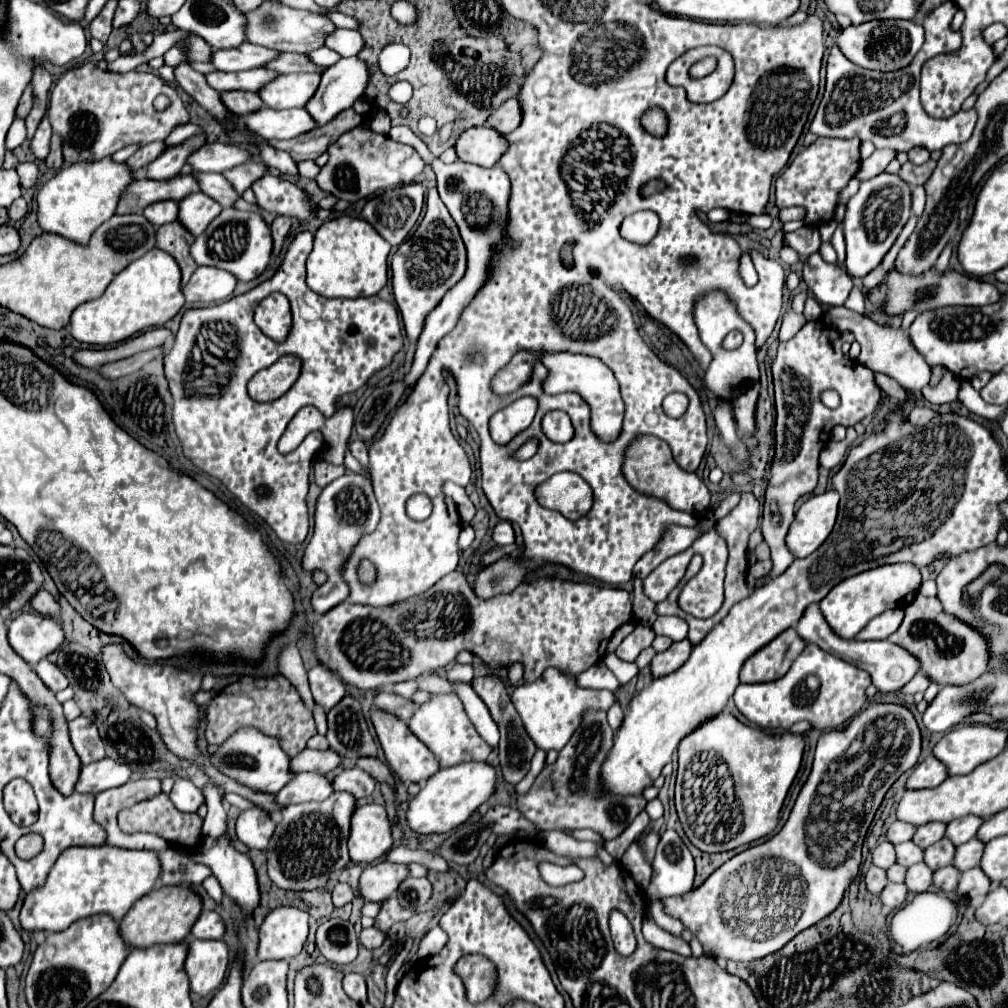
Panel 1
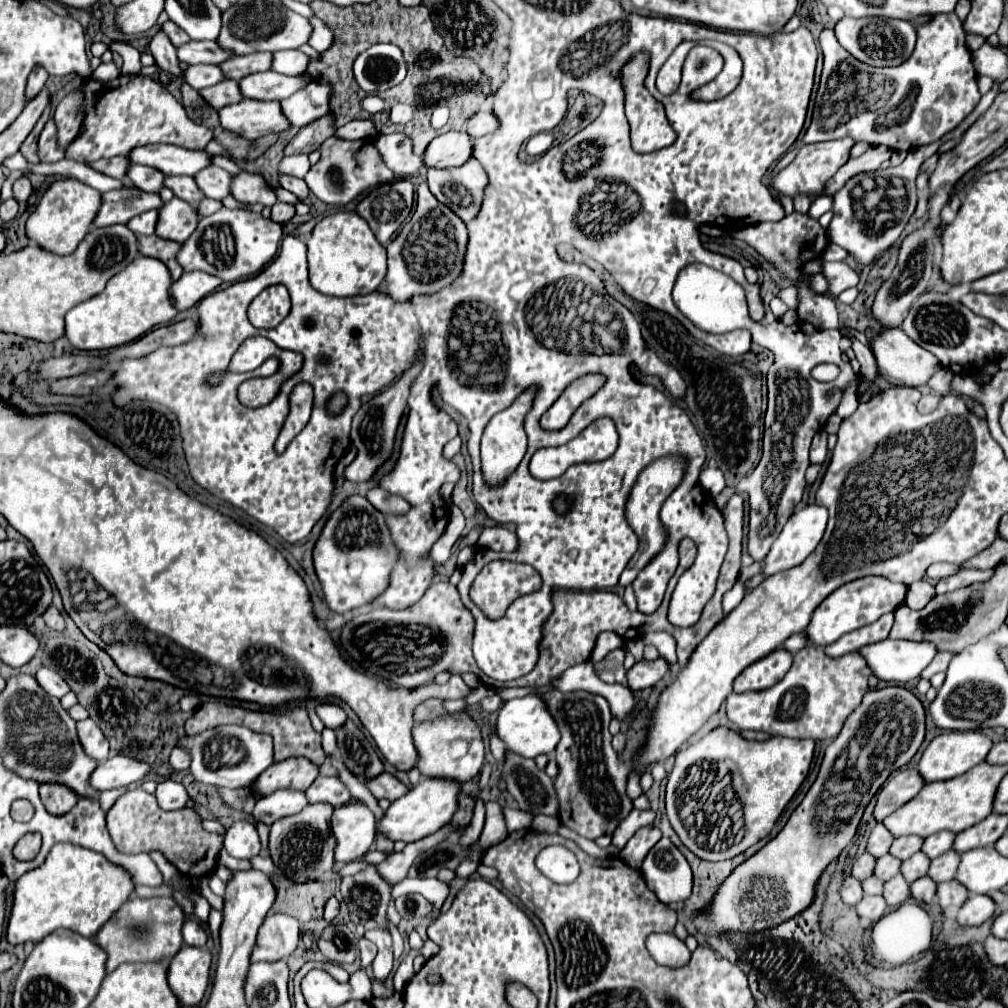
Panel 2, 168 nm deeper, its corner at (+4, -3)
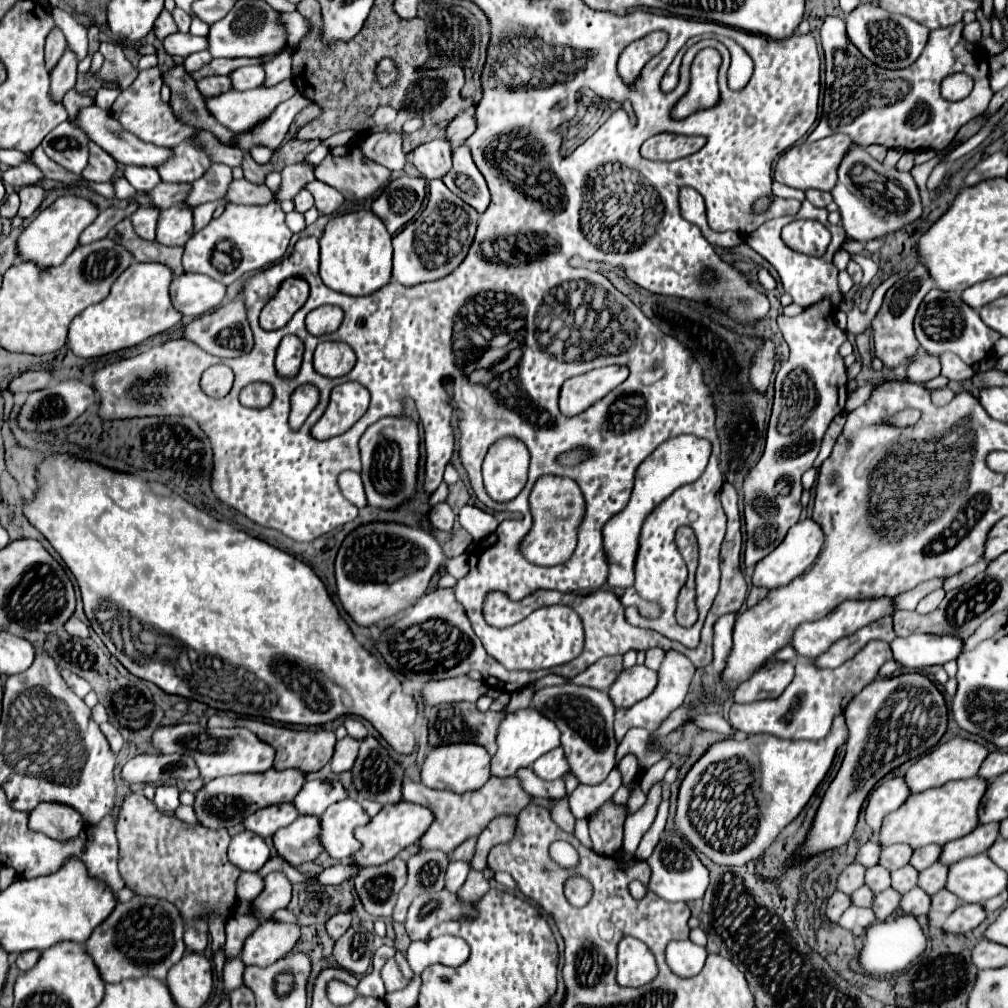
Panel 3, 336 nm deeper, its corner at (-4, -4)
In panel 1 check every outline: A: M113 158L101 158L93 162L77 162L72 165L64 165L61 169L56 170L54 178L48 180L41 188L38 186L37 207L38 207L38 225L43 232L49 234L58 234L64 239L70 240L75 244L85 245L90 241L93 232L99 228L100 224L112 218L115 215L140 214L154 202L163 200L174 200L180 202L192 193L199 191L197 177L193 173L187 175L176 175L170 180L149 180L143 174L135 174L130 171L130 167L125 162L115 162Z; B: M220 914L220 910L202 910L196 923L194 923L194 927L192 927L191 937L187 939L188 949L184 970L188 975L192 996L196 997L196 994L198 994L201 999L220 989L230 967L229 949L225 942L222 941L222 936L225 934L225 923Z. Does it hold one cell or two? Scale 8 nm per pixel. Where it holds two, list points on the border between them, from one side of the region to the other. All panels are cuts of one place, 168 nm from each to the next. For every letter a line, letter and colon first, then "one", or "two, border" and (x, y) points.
A: two, border (136, 174), (119, 196), (114, 208), (115, 214)
B: two, border (190, 937), (206, 939), (221, 940)

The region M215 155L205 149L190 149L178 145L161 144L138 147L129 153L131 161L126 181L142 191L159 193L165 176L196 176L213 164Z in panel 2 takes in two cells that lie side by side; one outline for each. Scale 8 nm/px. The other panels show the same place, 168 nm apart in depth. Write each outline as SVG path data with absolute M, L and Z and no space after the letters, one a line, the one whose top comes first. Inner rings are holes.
M171 144L142 146L129 153L131 164L154 167L165 176L196 176L213 164L214 157L205 149Z
M130 164L126 181L142 191L159 193L164 186L165 175L154 167Z

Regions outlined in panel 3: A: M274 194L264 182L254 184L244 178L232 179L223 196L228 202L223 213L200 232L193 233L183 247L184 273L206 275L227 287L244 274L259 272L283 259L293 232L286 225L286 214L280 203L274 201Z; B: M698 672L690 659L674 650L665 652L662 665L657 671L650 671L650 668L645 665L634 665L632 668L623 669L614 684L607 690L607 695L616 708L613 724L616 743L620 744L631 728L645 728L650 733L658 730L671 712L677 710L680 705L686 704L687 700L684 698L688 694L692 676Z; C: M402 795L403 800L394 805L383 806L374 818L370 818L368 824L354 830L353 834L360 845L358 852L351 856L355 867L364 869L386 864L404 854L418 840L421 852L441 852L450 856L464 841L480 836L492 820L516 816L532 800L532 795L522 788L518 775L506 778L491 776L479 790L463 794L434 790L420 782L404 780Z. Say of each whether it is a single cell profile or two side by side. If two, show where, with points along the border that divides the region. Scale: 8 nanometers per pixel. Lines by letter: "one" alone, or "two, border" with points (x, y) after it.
A: two, border (273, 201), (265, 204), (228, 204)
B: two, border (657, 671), (657, 681), (644, 699), (637, 701), (630, 707), (616, 709)
C: two, border (403, 800), (418, 803), (426, 807), (432, 814), (432, 823), (421, 835), (420, 839)

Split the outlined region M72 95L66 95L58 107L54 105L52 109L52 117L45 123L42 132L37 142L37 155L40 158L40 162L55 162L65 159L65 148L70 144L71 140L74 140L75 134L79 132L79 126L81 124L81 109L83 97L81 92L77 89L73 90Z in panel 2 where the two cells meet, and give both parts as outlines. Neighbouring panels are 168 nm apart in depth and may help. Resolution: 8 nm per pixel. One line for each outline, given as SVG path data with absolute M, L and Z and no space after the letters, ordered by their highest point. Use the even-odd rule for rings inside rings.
M77 89L73 90L72 95L66 95L58 107L54 105L52 109L52 118L56 125L57 142L59 147L66 148L71 140L74 140L75 134L79 132L81 124L81 109L83 97Z
M52 117L45 123L44 128L38 138L37 155L38 158L40 158L40 162L55 162L65 159L65 148L61 148L58 145L56 125Z

